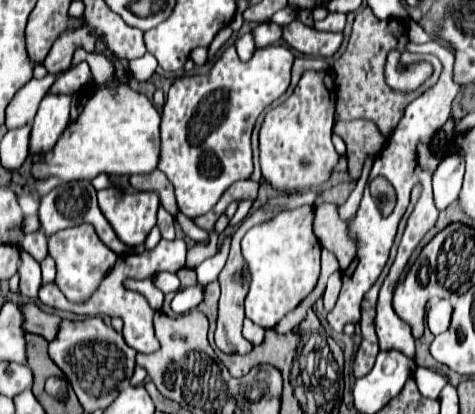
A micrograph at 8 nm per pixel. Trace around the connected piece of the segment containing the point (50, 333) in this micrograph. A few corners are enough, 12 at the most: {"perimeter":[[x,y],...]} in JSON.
{"perimeter":[[35,303],[19,305],[27,333],[55,339],[59,315]]}

